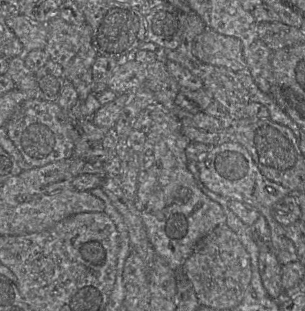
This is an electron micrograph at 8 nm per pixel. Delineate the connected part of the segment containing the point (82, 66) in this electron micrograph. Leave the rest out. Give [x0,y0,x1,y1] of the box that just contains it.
[45,16,98,102]

